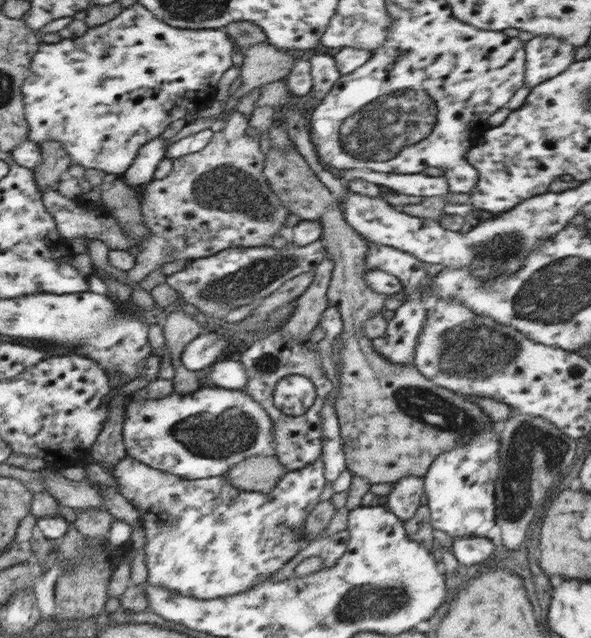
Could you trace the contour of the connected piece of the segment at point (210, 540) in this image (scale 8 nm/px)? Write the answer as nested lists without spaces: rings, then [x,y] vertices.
[[[130,455],[120,464],[109,465],[106,469],[116,483],[116,489],[140,514],[147,539],[143,549],[147,582],[202,600],[246,592],[268,582],[276,571],[288,565],[292,557],[303,549],[299,527],[303,527],[306,517],[320,503],[320,495],[327,482],[322,458],[304,469],[289,471],[269,493],[237,488],[226,474],[195,480],[181,478],[140,463]]]

